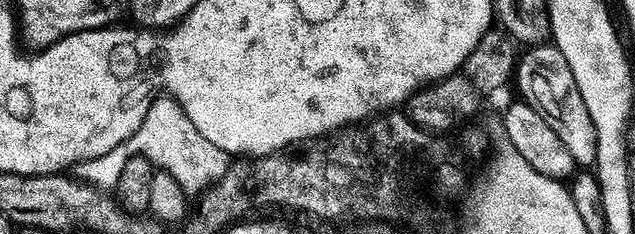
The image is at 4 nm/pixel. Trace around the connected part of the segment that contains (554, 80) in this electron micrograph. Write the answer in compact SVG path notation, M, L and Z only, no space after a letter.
M555 45L528 47L519 56L514 68L514 83L520 86L519 98L539 111L540 116L558 133L558 141L570 149L570 157L581 168L588 169L596 161L596 130L594 121L590 121L590 112L586 110L586 101L574 85L574 73L566 65L566 57Z

